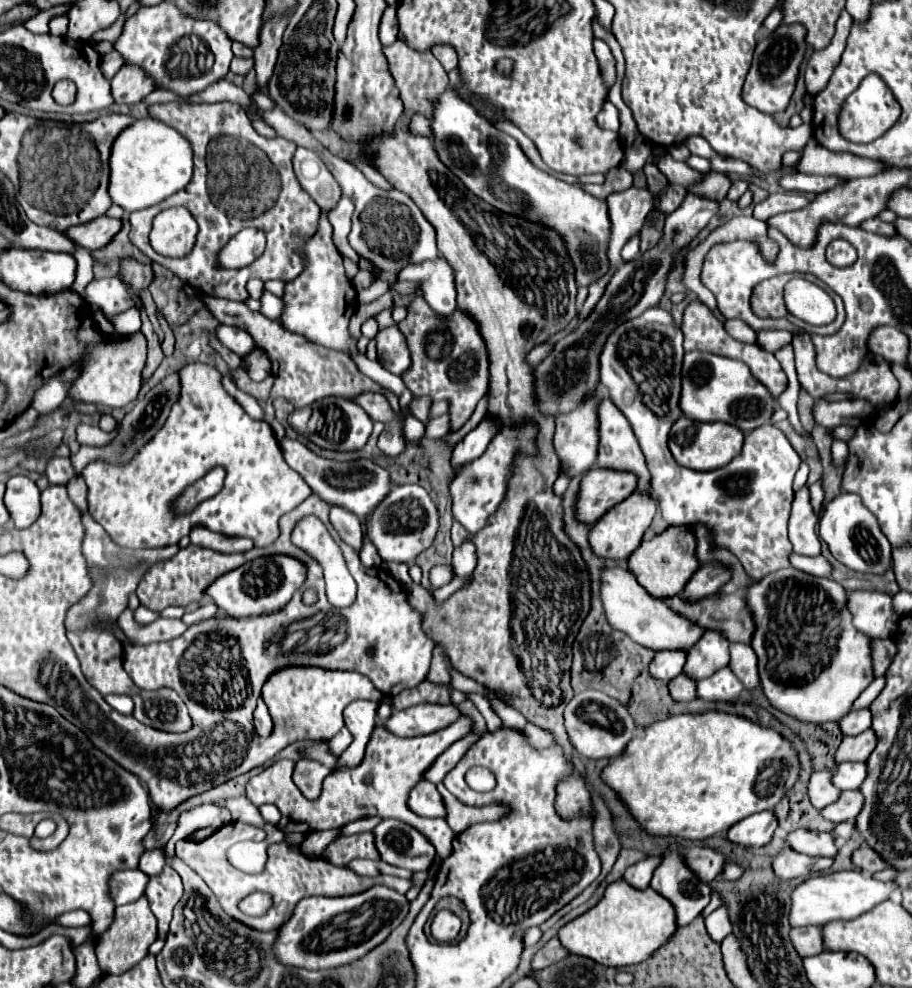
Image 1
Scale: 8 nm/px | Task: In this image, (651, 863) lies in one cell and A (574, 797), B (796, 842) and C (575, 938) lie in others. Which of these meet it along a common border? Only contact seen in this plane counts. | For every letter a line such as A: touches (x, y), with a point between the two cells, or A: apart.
A: apart
B: apart
C: touches (634, 886)

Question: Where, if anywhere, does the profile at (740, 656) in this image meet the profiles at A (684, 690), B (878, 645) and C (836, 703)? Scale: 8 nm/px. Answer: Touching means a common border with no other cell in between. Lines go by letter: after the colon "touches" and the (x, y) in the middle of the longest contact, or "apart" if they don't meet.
A: apart
B: apart
C: touches (756, 663)

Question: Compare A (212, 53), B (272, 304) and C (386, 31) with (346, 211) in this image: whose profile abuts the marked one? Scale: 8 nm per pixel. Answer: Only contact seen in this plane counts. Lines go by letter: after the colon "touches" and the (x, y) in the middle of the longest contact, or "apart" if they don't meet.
A: apart
B: apart
C: apart

